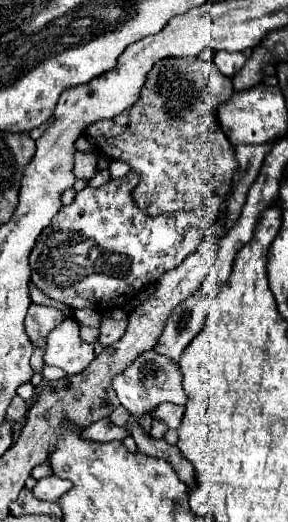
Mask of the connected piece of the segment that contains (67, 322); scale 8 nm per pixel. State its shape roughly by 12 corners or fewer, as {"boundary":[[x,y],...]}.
{"boundary":[[66,317],[46,339],[44,363],[82,373],[94,349]]}

